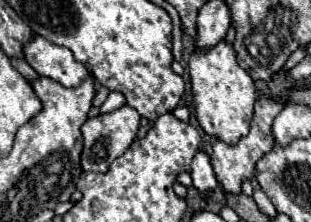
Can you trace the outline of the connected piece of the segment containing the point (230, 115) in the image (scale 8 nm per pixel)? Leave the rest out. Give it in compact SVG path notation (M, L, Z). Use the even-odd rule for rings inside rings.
M227 41L217 43L207 53L195 51L189 59L189 75L193 89L195 117L201 129L227 145L235 145L241 137L249 133L249 123L253 117L253 103L259 99L251 75L239 67L233 47Z

